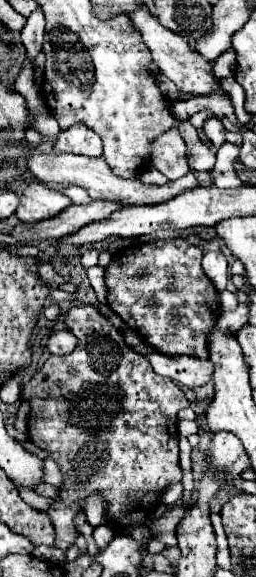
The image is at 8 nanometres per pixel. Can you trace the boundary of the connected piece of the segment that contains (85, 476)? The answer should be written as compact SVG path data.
M81 302L71 306L65 314L65 324L79 340L75 352L67 356L51 356L43 364L43 372L39 370L23 386L23 400L31 404L27 422L29 438L33 444L51 454L65 478L65 488L59 492L59 498L47 512L57 532L55 546L67 550L71 544L75 544L77 530L73 518L81 512L79 500L97 494L97 490L101 490L101 496L107 500L107 520L117 528L133 526L135 530L131 532L131 538L145 544L149 540L149 528L145 528L143 522L153 512L153 506L163 490L173 482L181 482L183 476L179 466L177 412L189 406L189 402L175 382L169 378L159 378L143 356L133 354L133 350L123 346L119 330L105 316L101 316L95 306Z

